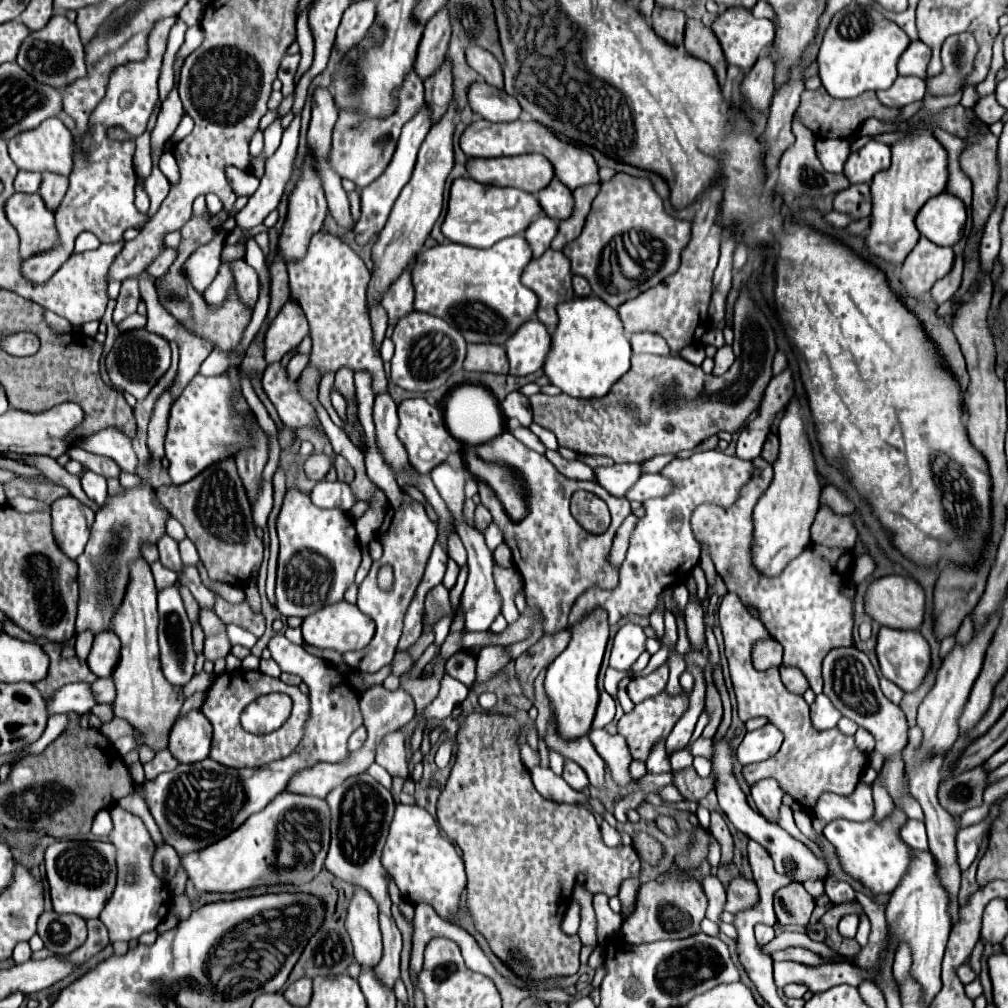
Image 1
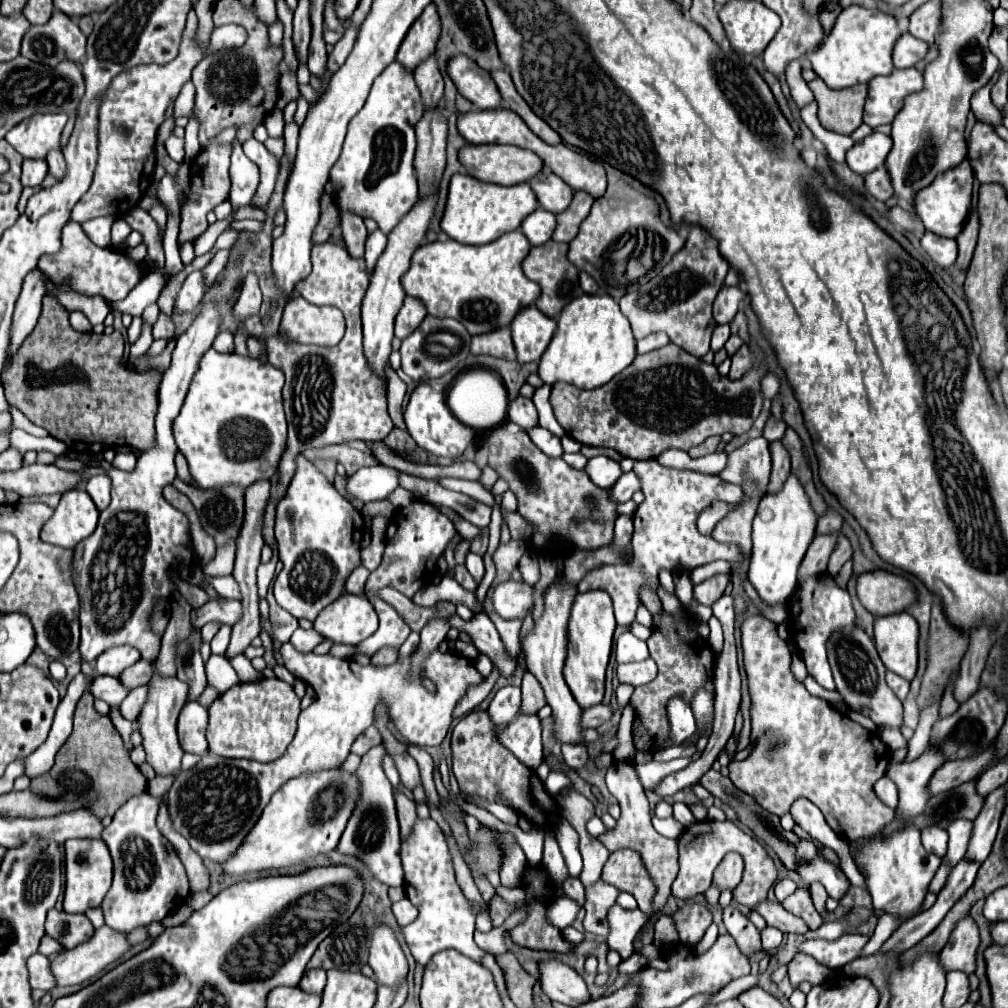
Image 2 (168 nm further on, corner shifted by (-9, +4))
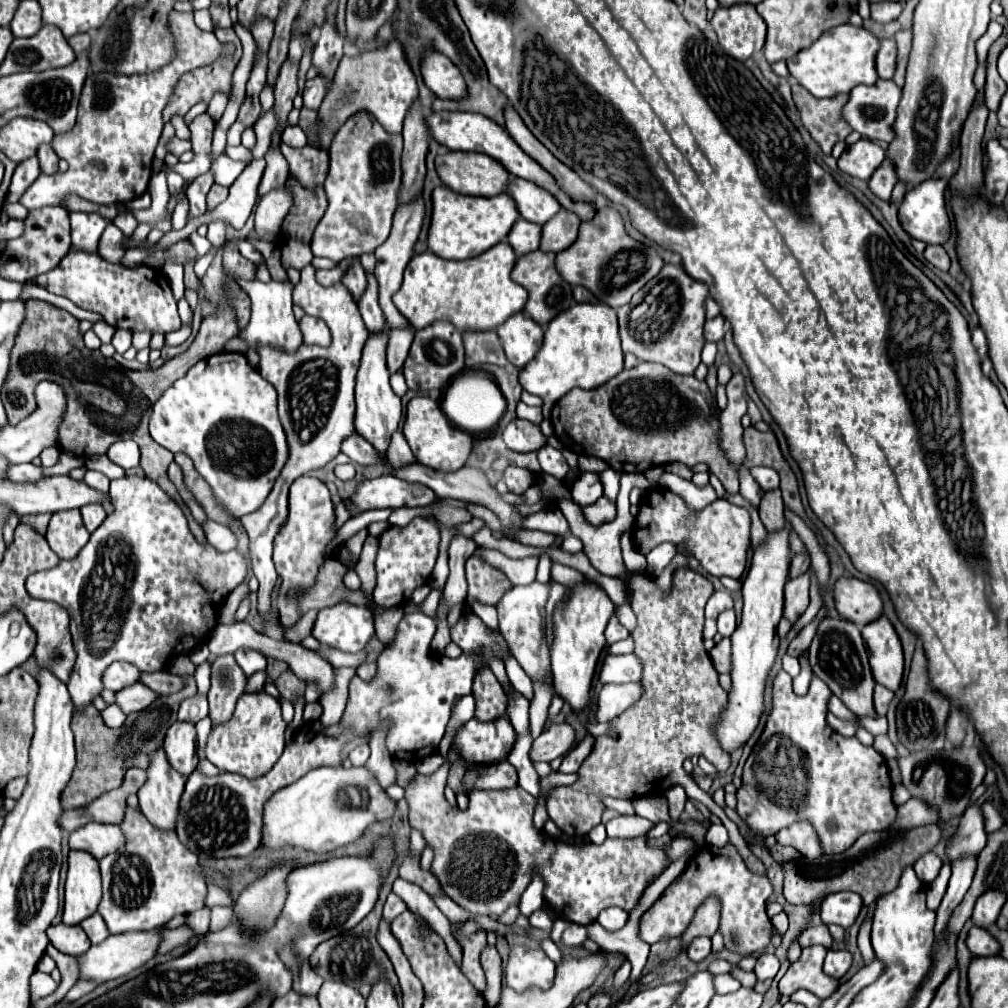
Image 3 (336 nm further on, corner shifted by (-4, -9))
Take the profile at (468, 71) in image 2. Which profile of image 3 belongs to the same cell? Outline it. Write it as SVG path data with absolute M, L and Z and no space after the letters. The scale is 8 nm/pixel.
M427 45L427 53L423 53L421 75L425 85L441 99L461 99L467 95L467 87L459 69L451 65L447 57L435 53L431 45Z

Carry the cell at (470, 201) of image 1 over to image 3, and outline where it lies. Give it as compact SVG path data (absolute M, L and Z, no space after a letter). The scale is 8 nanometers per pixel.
M447 187L433 189L433 211L429 223L427 245L429 251L443 259L471 259L485 253L493 245L505 241L509 229L517 221L519 213L507 193L495 197L469 197L455 193Z

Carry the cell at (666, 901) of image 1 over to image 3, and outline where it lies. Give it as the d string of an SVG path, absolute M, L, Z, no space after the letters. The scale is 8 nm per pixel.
M697 937L697 939L691 943L691 947L687 949L687 955L689 955L689 959L695 961L695 963L707 959L707 957L711 955L711 939L707 939L707 937Z

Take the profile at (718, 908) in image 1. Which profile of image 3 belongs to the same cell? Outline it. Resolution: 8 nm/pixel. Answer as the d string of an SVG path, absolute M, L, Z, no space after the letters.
M735 965L735 971L731 973L731 975L735 975L739 981L741 981L741 985L743 987L747 987L747 989L753 989L755 987L755 975L753 973L747 973L747 971L741 971L737 965Z

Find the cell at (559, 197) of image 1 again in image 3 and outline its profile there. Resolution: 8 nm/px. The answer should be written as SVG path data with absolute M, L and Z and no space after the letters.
M513 177L507 183L505 191L515 201L519 215L537 225L547 223L561 209L557 199L551 193L547 193L545 189L537 187L531 181L525 181L521 177Z

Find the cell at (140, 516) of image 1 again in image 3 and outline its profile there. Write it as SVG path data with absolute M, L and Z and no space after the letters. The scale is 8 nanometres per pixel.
M145 475L113 479L109 495L115 509L107 515L103 525L91 533L81 553L75 559L59 561L55 569L33 573L25 583L31 597L57 601L71 617L69 627L77 651L77 663L67 687L79 711L101 695L101 677L111 663L127 661L145 673L163 671L179 653L203 645L209 635L203 609L207 605L223 605L227 595L247 577L245 557L239 551L221 553L209 543L201 545L189 531L179 505Z

